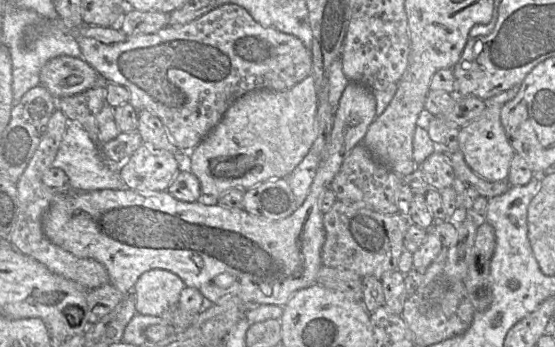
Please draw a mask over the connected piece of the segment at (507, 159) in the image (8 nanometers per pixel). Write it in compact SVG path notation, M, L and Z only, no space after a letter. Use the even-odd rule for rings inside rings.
M519 86L491 97L486 102L486 109L479 118L459 128L459 149L464 160L473 172L489 182L507 181L511 161L516 154L511 146L501 122L502 106L513 99L519 92Z

